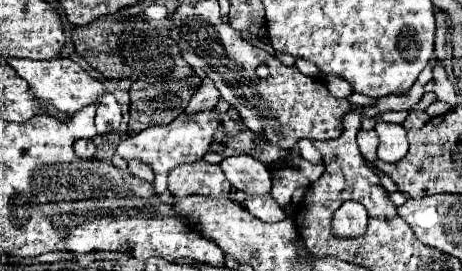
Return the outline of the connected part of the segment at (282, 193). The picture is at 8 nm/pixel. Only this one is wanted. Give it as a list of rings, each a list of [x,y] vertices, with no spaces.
[[[301,157],[287,159],[279,163],[279,169],[271,169],[272,187],[271,195],[273,199],[285,207],[285,203],[291,203],[291,195],[297,187],[301,185],[311,185],[321,177],[323,163],[309,163]]]

